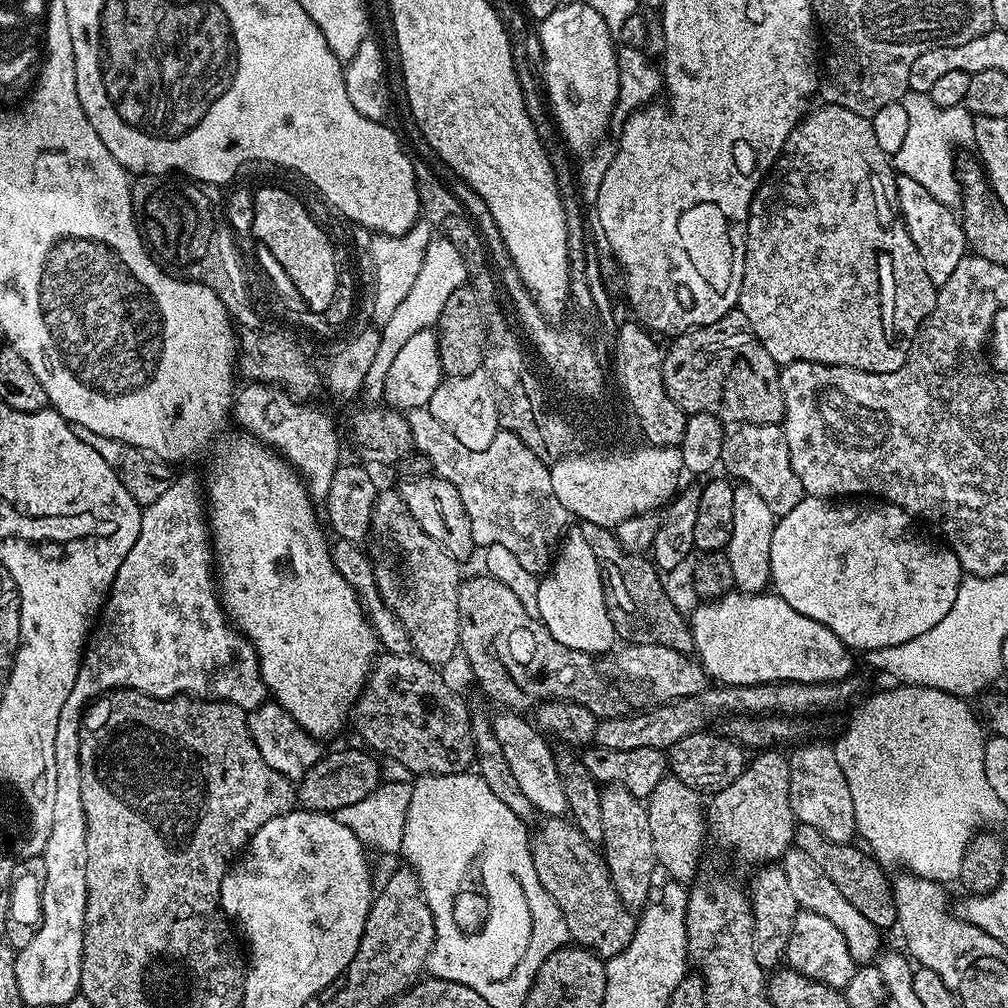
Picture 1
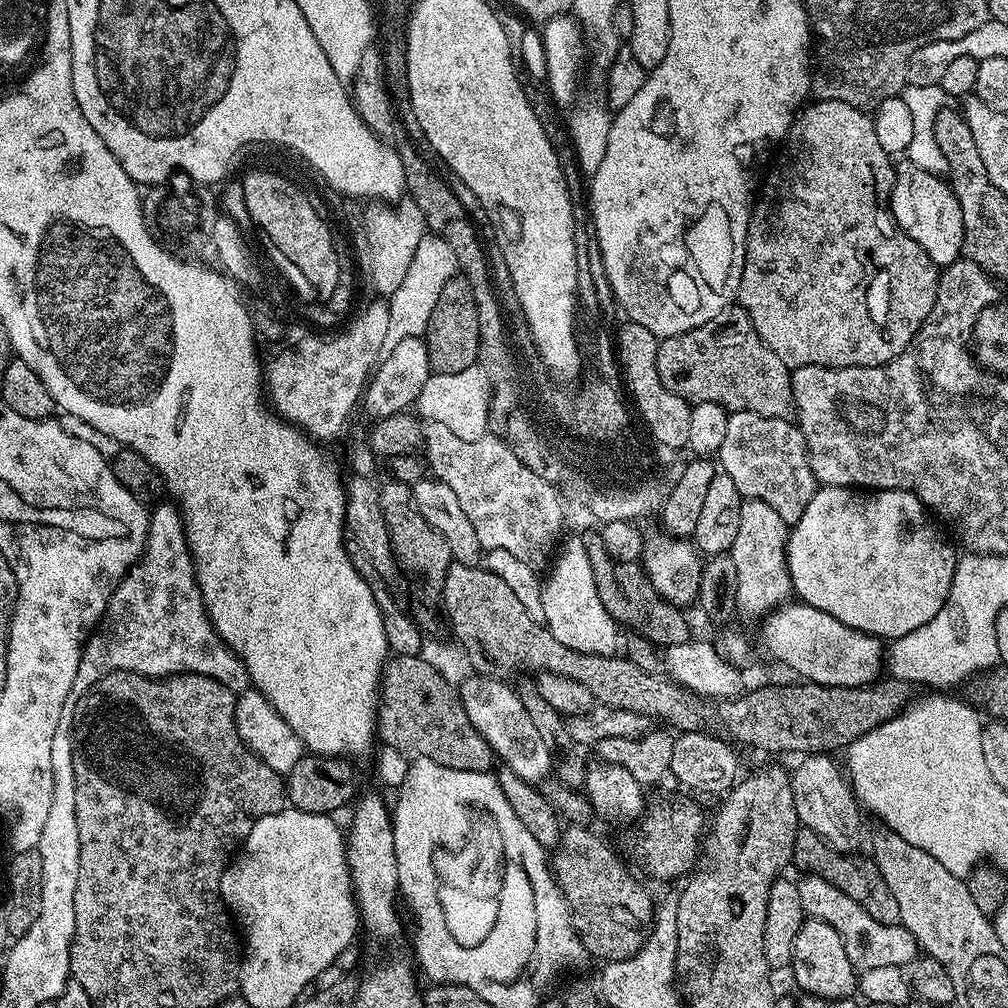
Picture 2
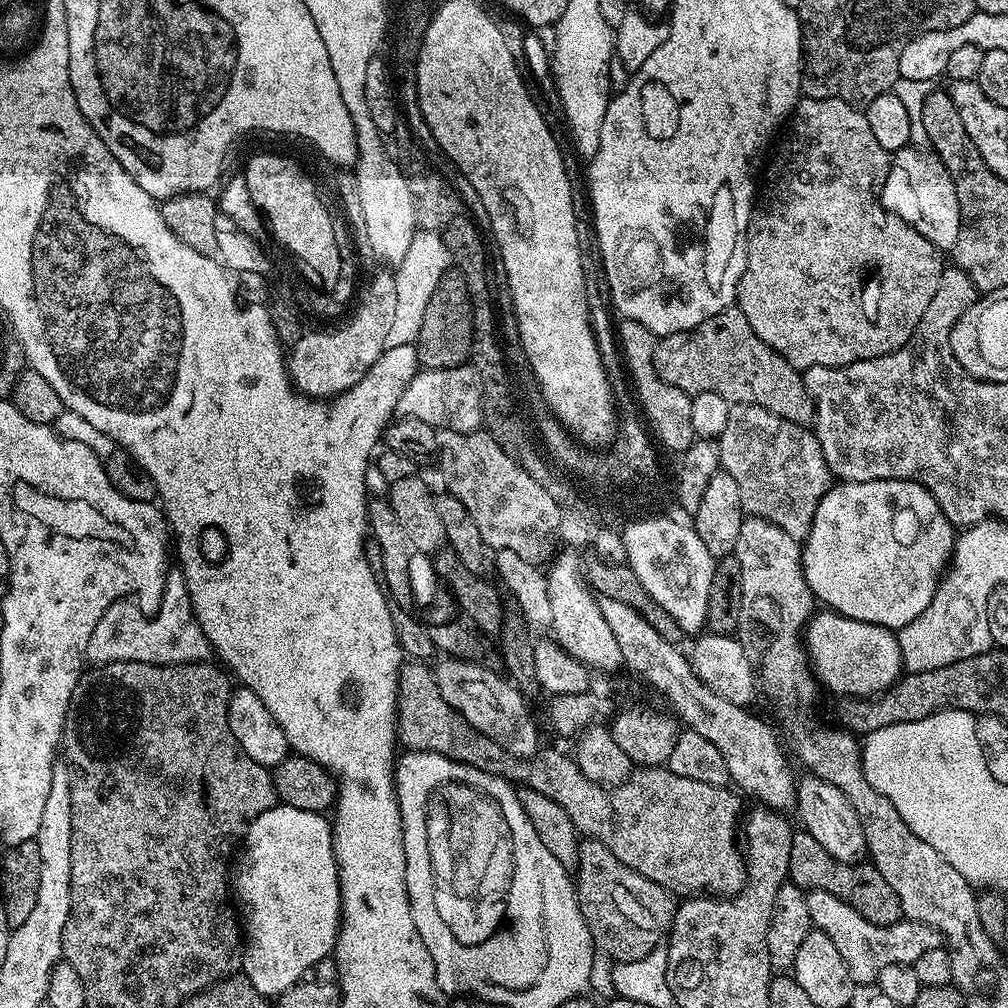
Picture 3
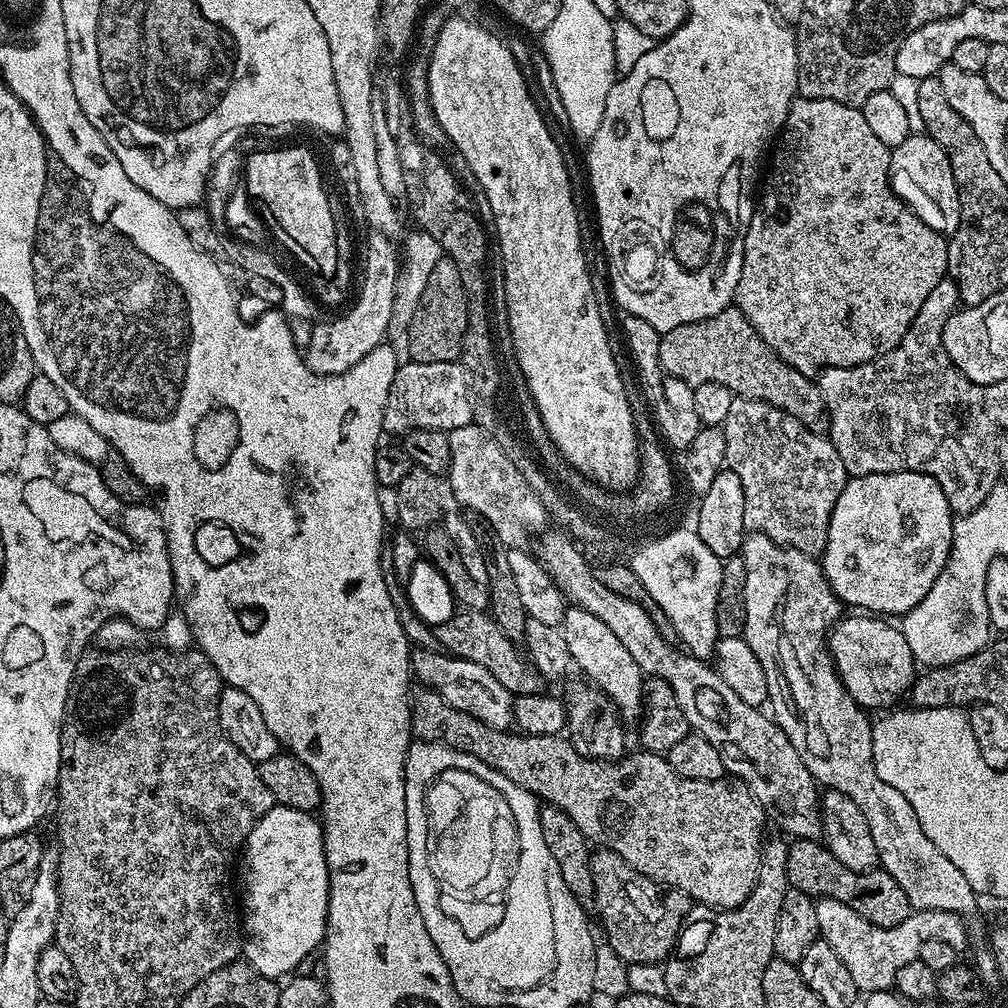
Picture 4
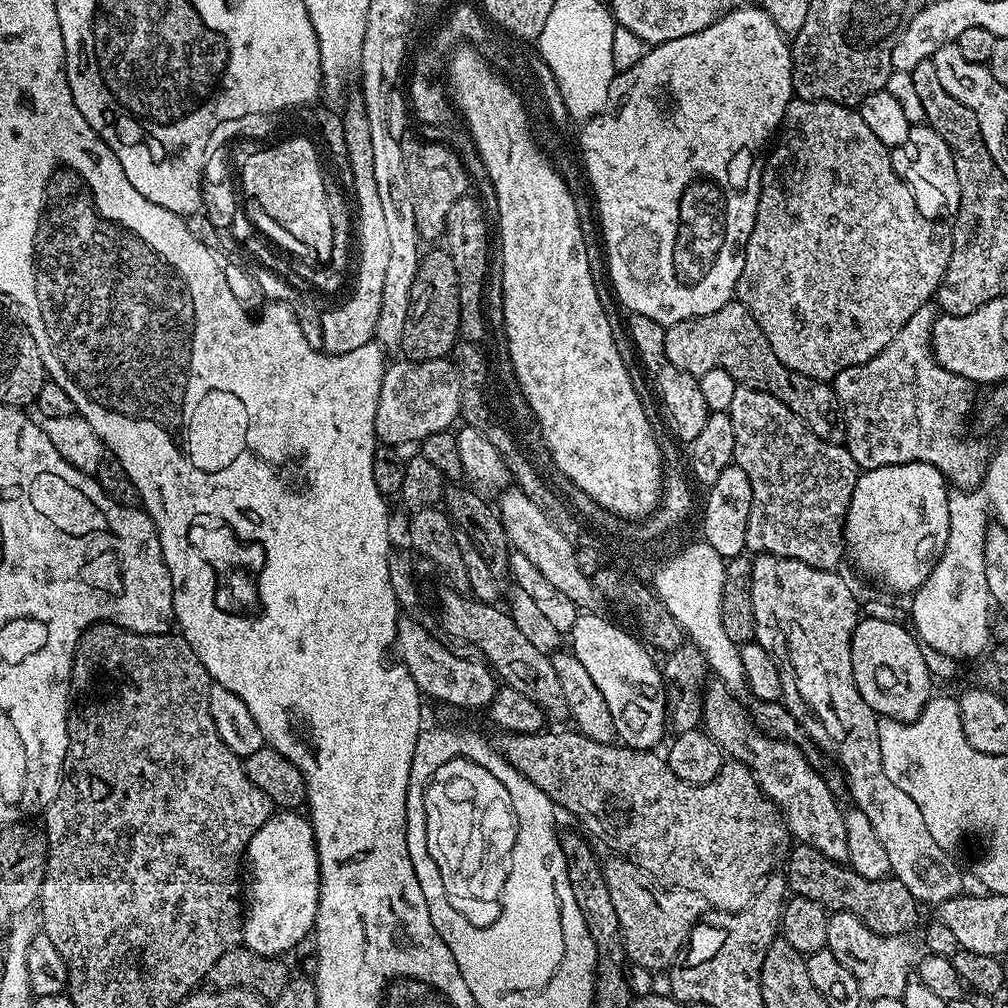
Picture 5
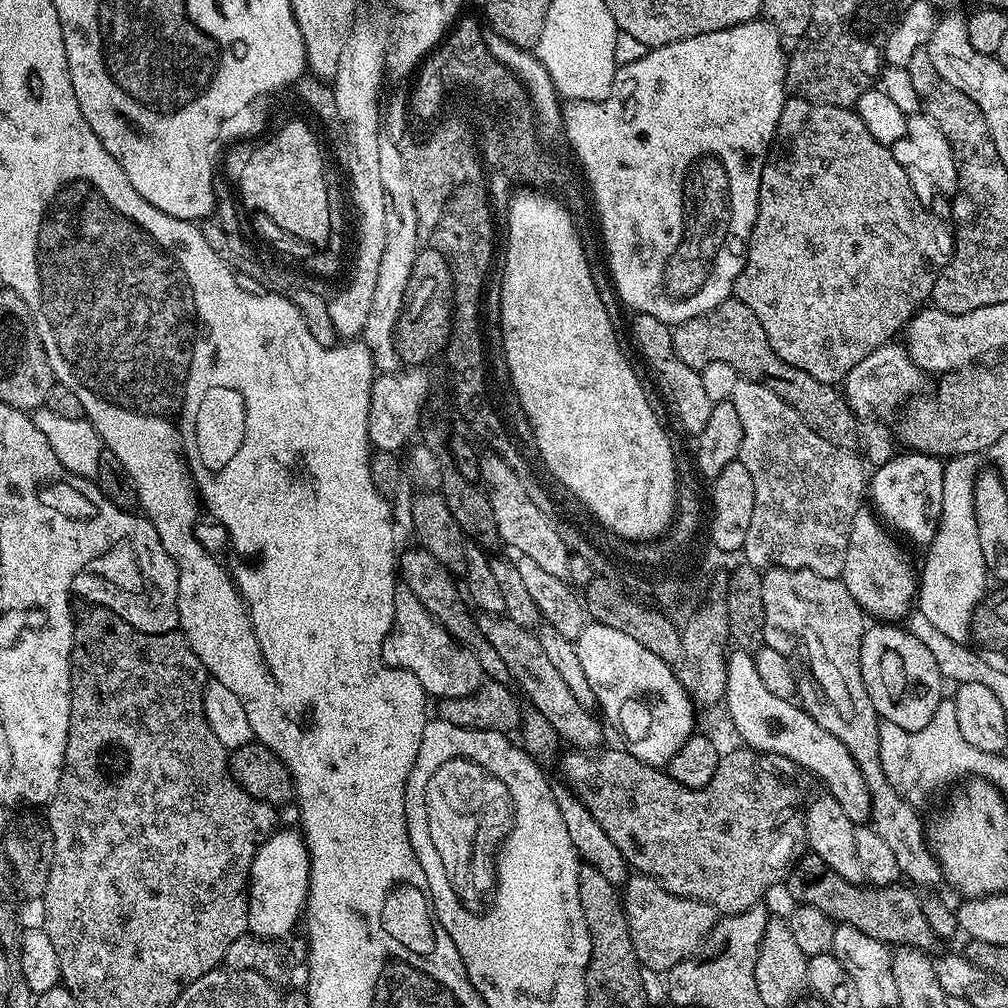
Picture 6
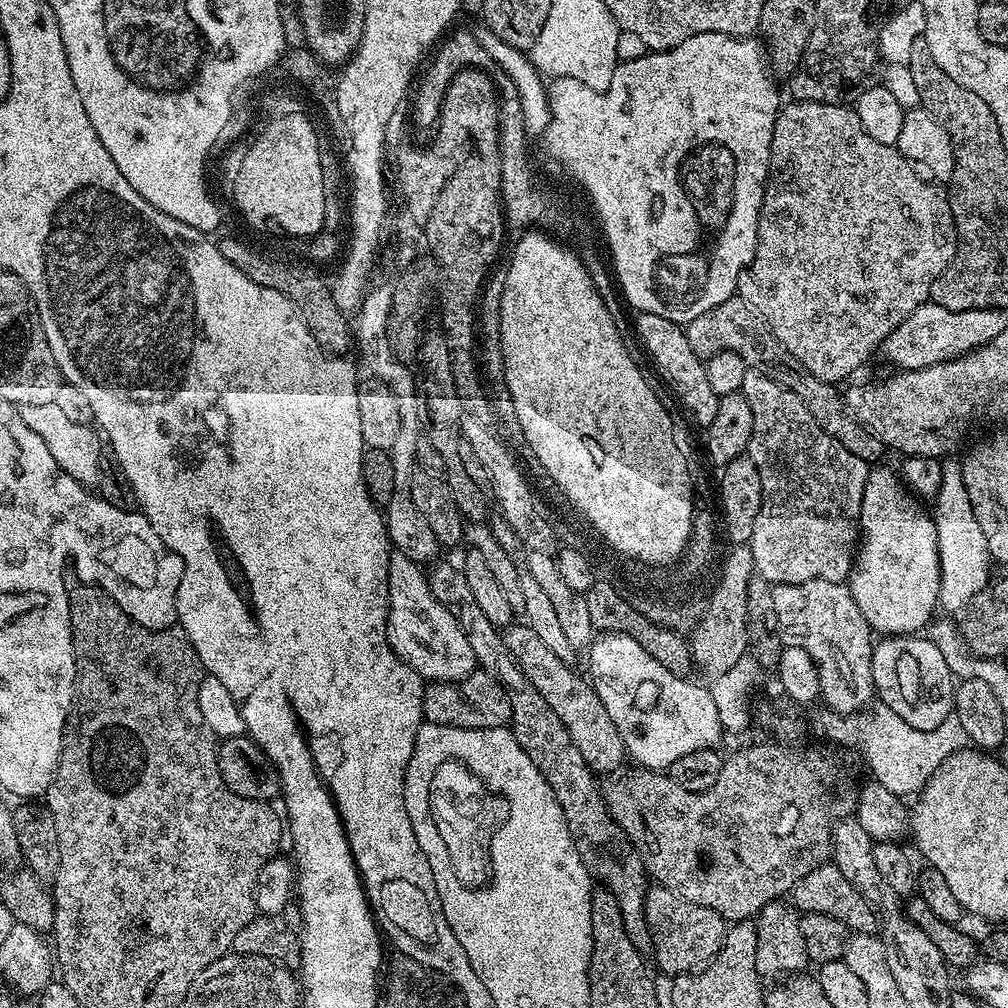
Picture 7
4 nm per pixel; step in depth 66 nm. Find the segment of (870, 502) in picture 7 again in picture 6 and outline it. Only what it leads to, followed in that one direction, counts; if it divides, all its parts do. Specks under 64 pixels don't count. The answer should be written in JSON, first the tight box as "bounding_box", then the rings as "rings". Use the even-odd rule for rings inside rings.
{"bounding_box":[842,506,918,622],"rings":[[[861,506],[858,514],[854,514],[842,579],[854,602],[858,602],[865,613],[877,612],[880,615],[877,617],[896,622],[900,620],[899,616],[908,616],[917,599],[918,568],[917,565],[912,565],[911,558],[899,544],[901,541],[881,523],[876,512],[868,510]]]}

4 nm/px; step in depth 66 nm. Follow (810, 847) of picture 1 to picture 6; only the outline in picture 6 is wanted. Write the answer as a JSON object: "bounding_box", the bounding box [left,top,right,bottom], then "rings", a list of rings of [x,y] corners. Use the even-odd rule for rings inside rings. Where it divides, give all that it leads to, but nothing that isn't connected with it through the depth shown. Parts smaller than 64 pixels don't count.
{"bounding_box":[786,854,941,954],"rings":[[[805,854],[792,865],[786,877],[787,884],[797,905],[814,906],[814,910],[822,910],[822,914],[837,924],[854,926],[854,930],[862,930],[862,934],[870,934],[870,938],[878,938],[878,942],[889,946],[915,946],[929,954],[941,947],[940,937],[930,930],[930,922],[926,920],[924,901],[911,892],[911,887],[878,888],[846,882],[842,874],[834,874],[834,870],[814,854]]]}

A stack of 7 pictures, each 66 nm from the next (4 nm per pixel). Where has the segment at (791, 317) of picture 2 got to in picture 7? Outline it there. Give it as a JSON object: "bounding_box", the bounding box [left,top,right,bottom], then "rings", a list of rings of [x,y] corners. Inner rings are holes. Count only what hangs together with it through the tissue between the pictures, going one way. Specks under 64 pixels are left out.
{"bounding_box":[738,100,956,386],"rings":[[[792,100],[776,113],[774,134],[770,142],[768,180],[764,183],[764,197],[758,218],[756,249],[752,262],[744,267],[738,285],[740,299],[746,301],[768,323],[774,338],[778,338],[778,342],[782,342],[782,346],[786,346],[786,350],[790,350],[790,354],[798,358],[800,365],[814,374],[814,378],[822,378],[822,382],[833,386],[839,385],[839,380],[854,375],[867,362],[872,351],[875,348],[877,351],[884,339],[919,304],[931,297],[934,282],[948,269],[948,264],[956,253],[956,223],[952,220],[947,203],[936,193],[939,191],[919,176],[899,148],[870,138],[870,134],[862,130],[862,122],[858,122],[858,114],[851,107],[844,107],[843,103],[819,104]]]}

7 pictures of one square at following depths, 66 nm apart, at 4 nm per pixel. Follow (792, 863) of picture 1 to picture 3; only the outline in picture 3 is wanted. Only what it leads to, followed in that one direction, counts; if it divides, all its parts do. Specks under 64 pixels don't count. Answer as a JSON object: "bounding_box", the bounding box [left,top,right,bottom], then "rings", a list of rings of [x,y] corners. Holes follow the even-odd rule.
{"bounding_box":[806,890,942,986],"rings":[[[826,890],[809,891],[806,895],[806,907],[810,909],[813,929],[826,934],[826,938],[834,942],[838,954],[842,954],[842,959],[846,962],[846,970],[850,970],[850,978],[854,978],[857,986],[875,985],[886,966],[915,965],[916,960],[926,954],[926,950],[941,947],[942,944],[940,933],[922,922],[901,918],[896,924],[878,926],[862,918],[862,914],[854,910],[854,906],[846,906],[842,898],[826,894]]]}

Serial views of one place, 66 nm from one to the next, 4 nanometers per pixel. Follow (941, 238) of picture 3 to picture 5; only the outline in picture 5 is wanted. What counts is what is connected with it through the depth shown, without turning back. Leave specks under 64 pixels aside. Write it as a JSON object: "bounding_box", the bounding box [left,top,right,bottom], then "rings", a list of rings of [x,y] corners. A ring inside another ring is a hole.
{"bounding_box":[891,123,960,220],"rings":[[[927,123],[914,124],[904,144],[899,144],[891,149],[892,165],[894,170],[908,183],[914,194],[914,202],[920,213],[928,220],[940,220],[944,215],[955,214],[960,205],[960,183],[958,182],[958,170],[954,170],[954,154],[950,154],[950,146]]]}

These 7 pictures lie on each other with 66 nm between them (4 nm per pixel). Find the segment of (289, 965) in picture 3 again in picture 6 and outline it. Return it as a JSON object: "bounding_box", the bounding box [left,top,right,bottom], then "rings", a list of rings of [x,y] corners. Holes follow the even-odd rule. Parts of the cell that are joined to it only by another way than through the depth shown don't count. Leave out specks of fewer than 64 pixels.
{"bounding_box":[248,827,310,941],"rings":[[[281,827],[261,842],[254,854],[254,862],[248,875],[248,932],[264,940],[279,941],[296,923],[301,923],[308,903],[308,879],[310,878],[310,858],[308,847],[304,845],[303,835],[299,831]]]}

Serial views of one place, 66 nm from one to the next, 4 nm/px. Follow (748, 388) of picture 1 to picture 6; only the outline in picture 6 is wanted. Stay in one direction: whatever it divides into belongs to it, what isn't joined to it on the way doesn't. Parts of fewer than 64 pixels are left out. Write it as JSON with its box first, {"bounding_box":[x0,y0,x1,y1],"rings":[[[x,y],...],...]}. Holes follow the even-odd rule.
{"bounding_box":[672,298,858,449],"rings":[[[729,298],[723,300],[714,310],[706,314],[698,314],[686,322],[672,328],[674,352],[682,362],[694,369],[702,369],[710,362],[730,362],[734,370],[746,380],[765,384],[778,398],[782,398],[806,421],[811,428],[826,442],[839,448],[855,449],[858,444],[858,417],[850,410],[848,401],[833,385],[818,382],[818,378],[810,378],[806,370],[798,370],[790,366],[768,345],[766,330],[762,330],[762,322],[740,300]]]}

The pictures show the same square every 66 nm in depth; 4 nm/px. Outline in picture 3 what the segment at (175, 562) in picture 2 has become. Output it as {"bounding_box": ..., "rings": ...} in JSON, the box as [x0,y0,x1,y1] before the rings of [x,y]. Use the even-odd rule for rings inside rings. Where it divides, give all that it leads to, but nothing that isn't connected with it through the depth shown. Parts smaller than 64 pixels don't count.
{"bounding_box":[86,570,213,665],"rings":[[[179,570],[169,571],[164,583],[162,602],[157,612],[145,614],[139,603],[125,598],[115,600],[98,618],[94,634],[86,646],[89,665],[101,664],[199,664],[213,655],[210,642],[198,626],[198,618],[190,602],[190,590],[186,590],[184,576]]]}

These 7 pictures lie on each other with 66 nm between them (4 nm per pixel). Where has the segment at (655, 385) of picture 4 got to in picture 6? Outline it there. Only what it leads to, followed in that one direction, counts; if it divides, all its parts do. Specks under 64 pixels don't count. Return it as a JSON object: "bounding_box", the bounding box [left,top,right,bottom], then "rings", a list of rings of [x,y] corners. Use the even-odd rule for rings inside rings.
{"bounding_box":[630,312,713,437],"rings":[[[641,312],[635,313],[631,318],[633,320],[630,320],[630,333],[635,351],[656,380],[657,390],[667,404],[667,411],[672,416],[676,415],[677,422],[689,432],[689,437],[700,436],[710,418],[713,402],[706,395],[699,371],[682,362],[682,358],[678,358],[678,354],[674,352],[672,328],[666,322],[654,318],[654,314]]]}

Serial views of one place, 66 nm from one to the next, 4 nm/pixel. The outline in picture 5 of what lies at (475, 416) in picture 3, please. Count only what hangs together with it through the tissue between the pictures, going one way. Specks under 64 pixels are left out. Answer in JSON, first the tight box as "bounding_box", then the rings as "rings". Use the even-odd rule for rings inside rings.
{"bounding_box":[374,358,462,446],"rings":[[[396,358],[396,360],[387,365],[382,378],[382,390],[378,394],[378,414],[374,414],[374,430],[376,431],[376,439],[384,446],[401,446],[400,444],[412,444],[421,442],[428,435],[438,434],[439,432],[449,431],[453,427],[451,425],[456,420],[456,415],[461,415],[462,412],[462,385],[460,383],[460,372],[456,369],[455,363],[451,359],[443,360],[409,360],[407,358]]]}

